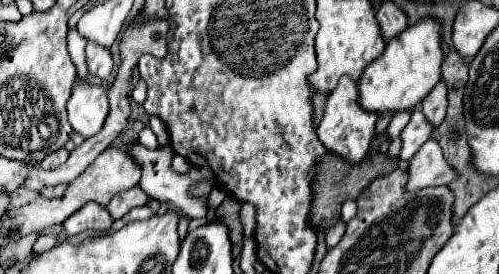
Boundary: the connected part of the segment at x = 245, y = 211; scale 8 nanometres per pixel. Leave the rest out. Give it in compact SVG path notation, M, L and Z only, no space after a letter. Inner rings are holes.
M249 204L241 206L241 224L243 224L245 234L253 236L253 230L255 230L255 210L253 210L253 206L249 206Z

